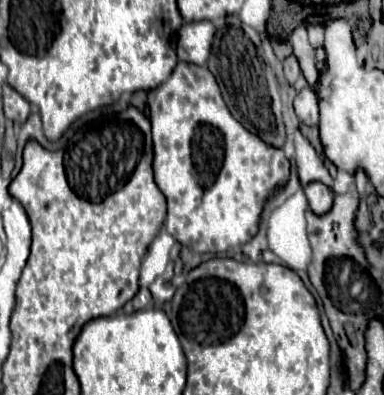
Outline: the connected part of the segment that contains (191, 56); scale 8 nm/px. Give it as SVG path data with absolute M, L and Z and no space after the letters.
M196 21L196 23L182 25L178 29L180 59L194 65L204 65L210 55L214 33L216 33L216 27L210 21Z

